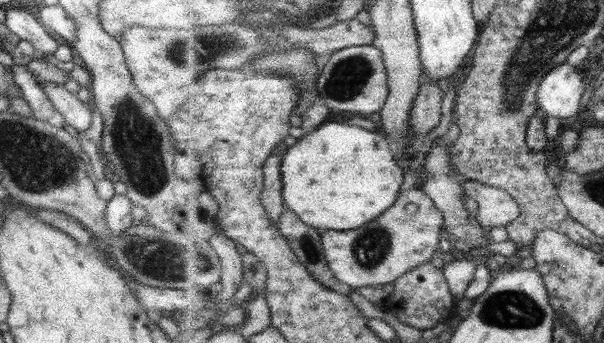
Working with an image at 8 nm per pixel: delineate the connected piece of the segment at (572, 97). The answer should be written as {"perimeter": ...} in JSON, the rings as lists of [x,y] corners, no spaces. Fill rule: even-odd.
{"perimeter":[[[566,62],[552,69],[539,87],[538,98],[542,115],[548,114],[563,121],[580,112],[585,84],[582,74],[572,63]]]}

